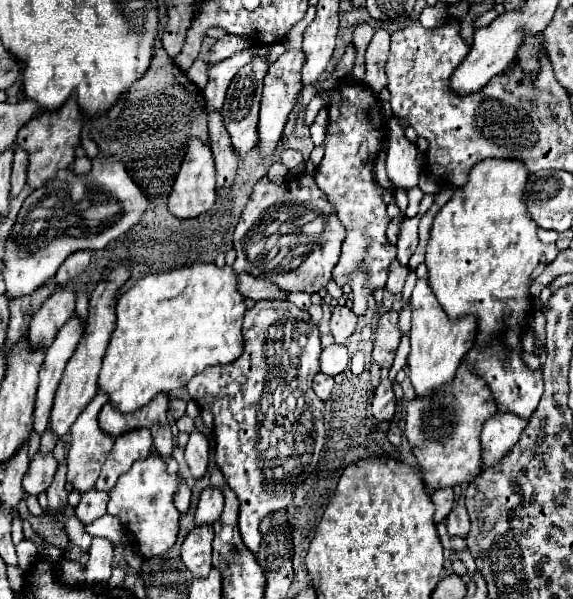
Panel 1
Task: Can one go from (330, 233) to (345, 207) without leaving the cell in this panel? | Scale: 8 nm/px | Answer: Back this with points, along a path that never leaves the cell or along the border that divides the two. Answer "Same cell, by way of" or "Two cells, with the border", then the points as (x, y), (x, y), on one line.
Two cells, with the border (323, 191), (333, 210), (335, 210), (335, 216), (337, 216), (345, 229), (345, 239), (341, 246), (339, 260)

